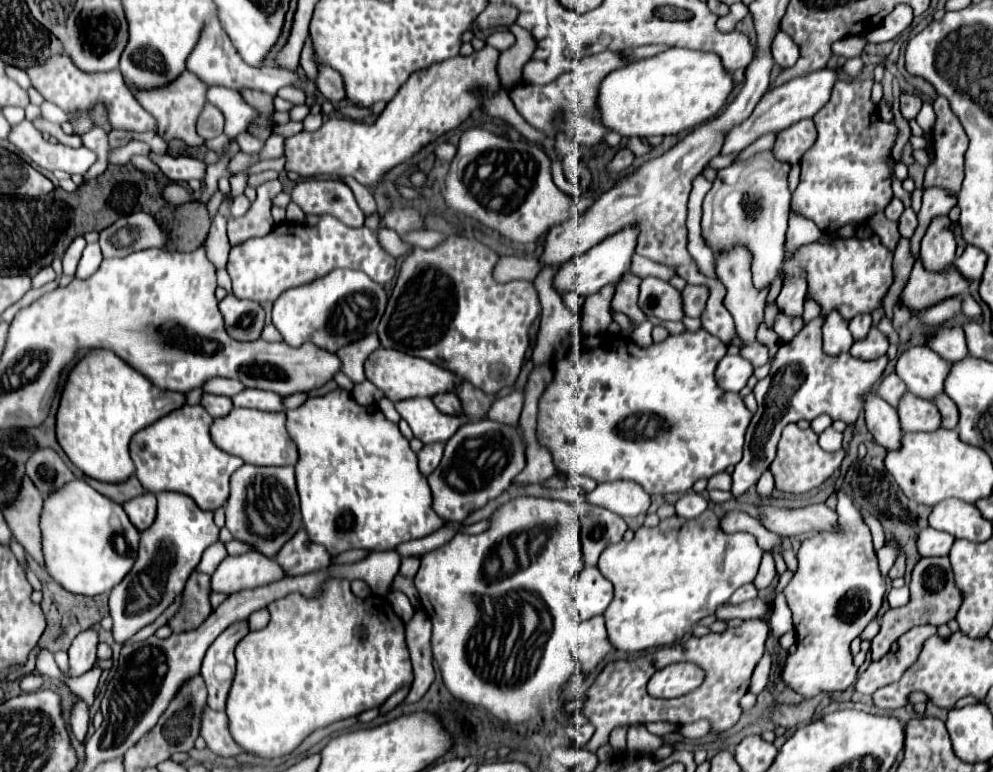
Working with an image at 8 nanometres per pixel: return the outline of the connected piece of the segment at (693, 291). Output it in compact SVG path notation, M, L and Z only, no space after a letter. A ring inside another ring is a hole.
M687 284L685 290L681 292L683 298L683 312L691 318L699 318L701 310L705 310L705 302L709 298L709 290L705 286L693 286Z

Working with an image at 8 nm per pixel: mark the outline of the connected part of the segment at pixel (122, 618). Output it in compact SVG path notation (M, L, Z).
M179 492L157 494L157 518L141 532L133 568L109 594L115 642L123 644L143 626L159 618L183 592L183 586L189 574L197 568L203 552L217 540L219 528L213 522L213 512L203 512L189 496Z

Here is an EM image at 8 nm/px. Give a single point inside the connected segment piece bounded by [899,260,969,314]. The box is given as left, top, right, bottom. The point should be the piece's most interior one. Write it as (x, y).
(924, 289)

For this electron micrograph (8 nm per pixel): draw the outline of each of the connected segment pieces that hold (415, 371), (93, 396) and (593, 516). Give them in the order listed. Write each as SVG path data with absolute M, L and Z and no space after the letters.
M377 348L375 352L369 354L369 358L365 360L365 378L371 380L393 402L405 400L405 398L417 398L417 396L431 398L439 392L453 390L453 384L459 380L455 374L431 364L429 360L409 356L393 348Z
M89 350L63 386L55 416L57 442L83 474L101 482L123 482L135 472L129 458L131 436L183 404L185 394L159 390L113 352Z
M581 504L577 506L579 522L581 522L581 544L583 552L589 552L589 566L597 564L599 554L619 542L627 530L627 522L613 514L611 510L593 506L593 504Z

